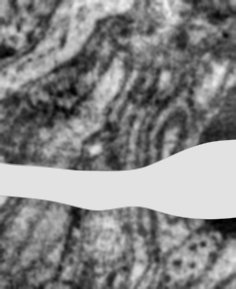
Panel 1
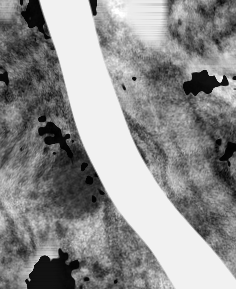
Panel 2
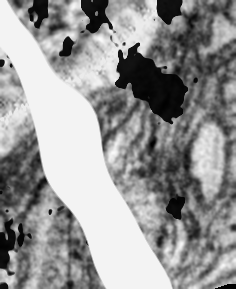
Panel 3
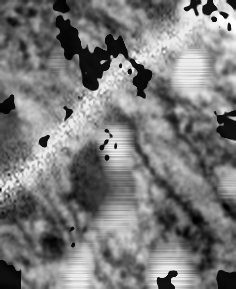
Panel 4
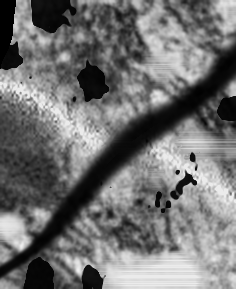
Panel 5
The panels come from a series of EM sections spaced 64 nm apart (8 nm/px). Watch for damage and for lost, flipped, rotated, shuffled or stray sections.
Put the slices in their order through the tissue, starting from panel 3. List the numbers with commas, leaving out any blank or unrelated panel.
3, 1, 5, 2, 4

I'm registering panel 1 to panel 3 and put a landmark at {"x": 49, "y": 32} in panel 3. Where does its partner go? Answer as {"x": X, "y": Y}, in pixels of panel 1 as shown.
{"x": 34, "y": 2}

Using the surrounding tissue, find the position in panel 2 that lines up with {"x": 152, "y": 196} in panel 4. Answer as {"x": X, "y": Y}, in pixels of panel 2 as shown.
{"x": 165, "y": 180}

